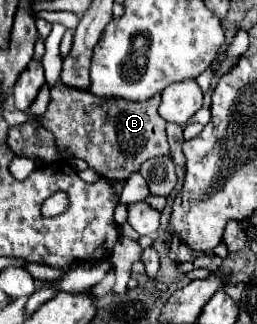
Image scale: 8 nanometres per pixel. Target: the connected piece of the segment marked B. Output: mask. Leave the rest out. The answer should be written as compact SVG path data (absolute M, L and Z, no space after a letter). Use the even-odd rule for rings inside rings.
M57 83L51 89L51 101L45 115L39 119L39 125L55 135L61 151L83 159L101 177L109 181L127 181L131 173L139 171L143 161L169 153L165 121L157 113L159 99L161 97L157 95L145 103L121 99L109 101Z

